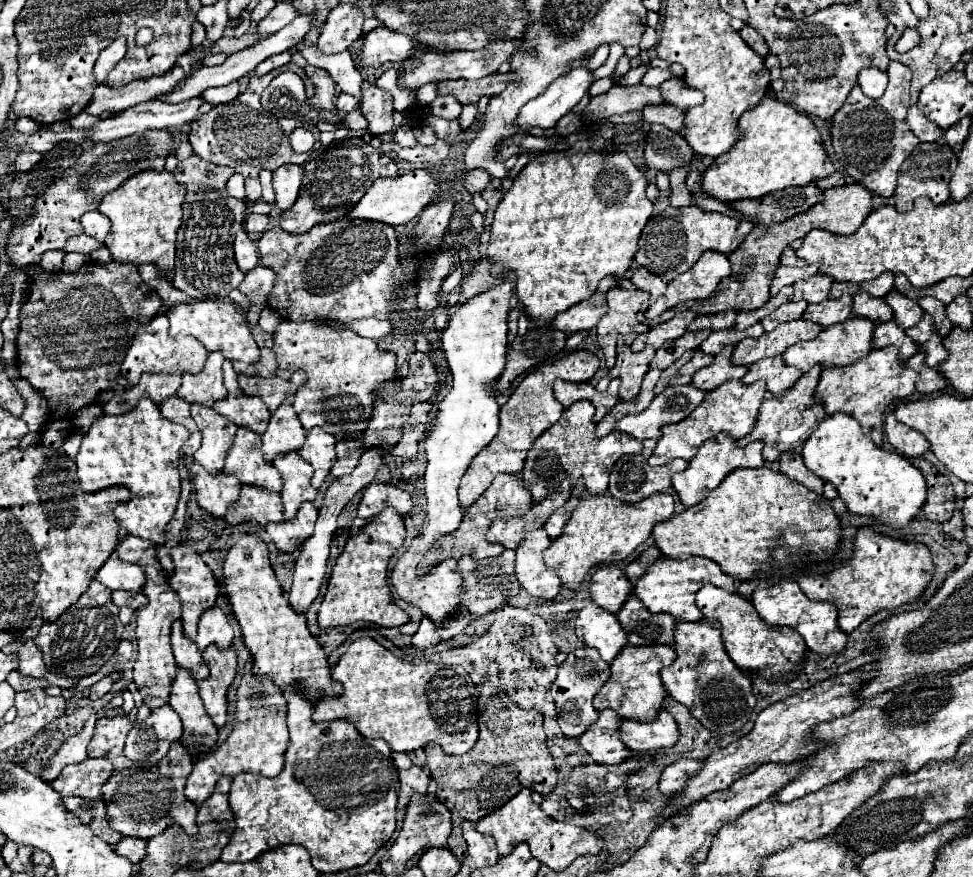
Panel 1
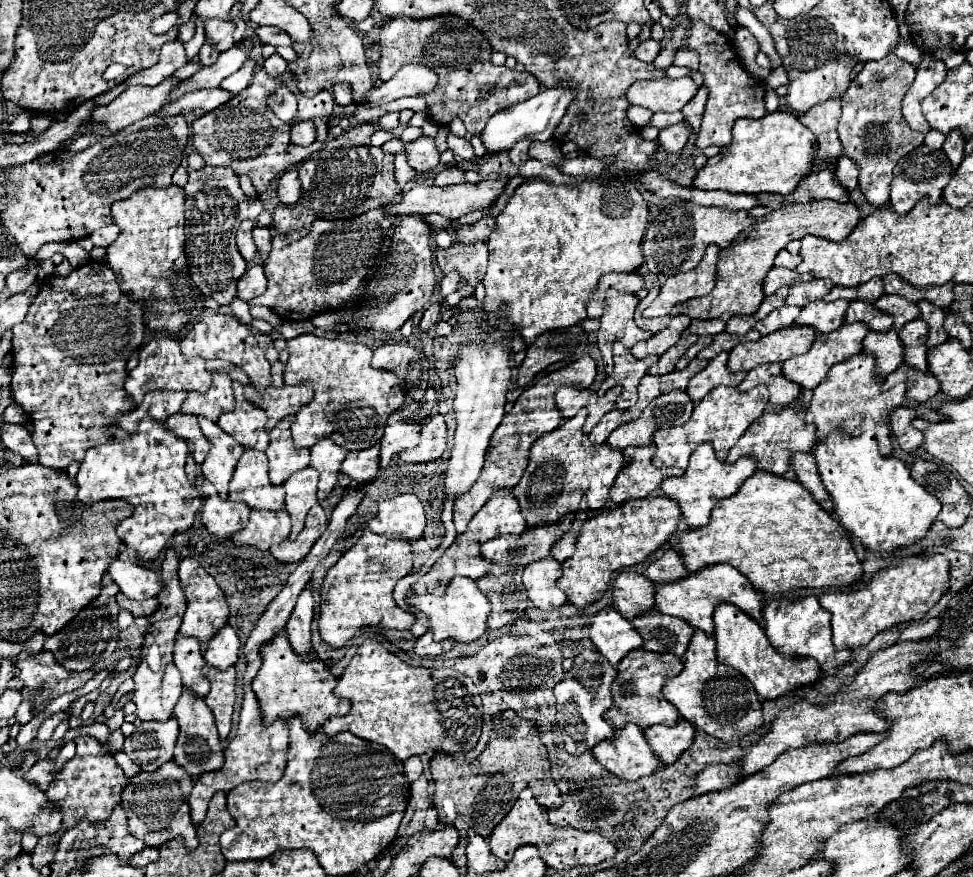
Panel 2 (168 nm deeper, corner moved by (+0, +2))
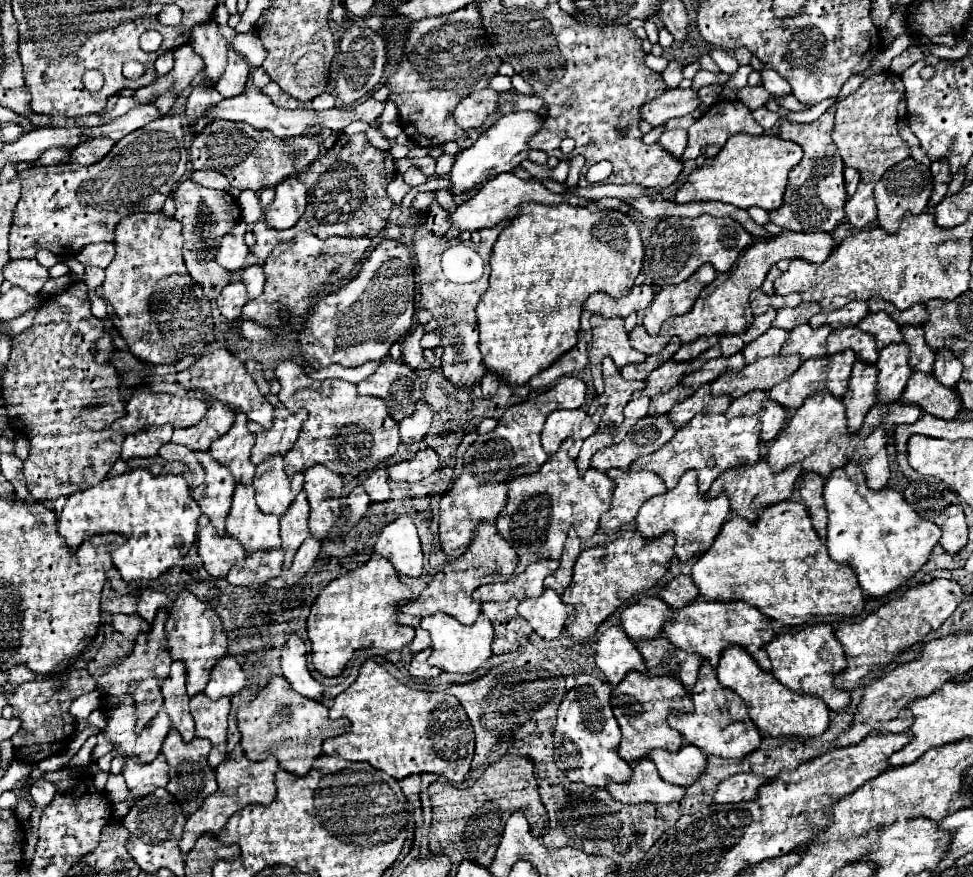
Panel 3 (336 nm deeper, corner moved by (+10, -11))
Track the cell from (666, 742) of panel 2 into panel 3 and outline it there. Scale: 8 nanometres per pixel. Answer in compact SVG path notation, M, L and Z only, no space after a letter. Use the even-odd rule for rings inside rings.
M690 744L682 746L676 752L650 750L648 756L654 760L660 778L678 786L688 786L706 768L706 754L702 754L702 750Z

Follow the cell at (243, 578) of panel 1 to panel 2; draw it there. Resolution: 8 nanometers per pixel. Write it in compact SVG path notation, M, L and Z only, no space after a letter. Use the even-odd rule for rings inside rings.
M284 631L262 647L262 667L256 679L252 681L252 691L260 703L262 721L266 725L272 725L272 721L276 719L300 717L306 719L308 733L318 731L328 717L344 715L350 711L350 701L338 699L334 695L334 687L336 687L336 677L326 669L326 665L320 659L310 659L310 661L300 659L292 651Z

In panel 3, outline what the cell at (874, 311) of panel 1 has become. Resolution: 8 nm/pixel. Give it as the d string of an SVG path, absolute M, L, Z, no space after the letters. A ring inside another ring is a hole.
M844 326L838 330L832 330L830 338L828 338L828 352L842 352L842 350L854 350L858 360L862 362L876 362L878 360L878 350L876 350L876 342L872 334L866 334L862 330L858 330L858 326Z

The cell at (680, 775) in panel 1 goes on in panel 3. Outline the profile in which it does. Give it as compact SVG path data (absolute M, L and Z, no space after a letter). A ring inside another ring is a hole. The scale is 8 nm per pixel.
M734 774L718 784L714 792L714 802L742 802L746 798L754 798L754 790L766 782L764 776L754 774Z

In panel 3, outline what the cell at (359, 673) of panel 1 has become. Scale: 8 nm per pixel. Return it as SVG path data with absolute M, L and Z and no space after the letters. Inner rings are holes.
M366 660L358 670L356 680L334 698L330 718L348 718L352 726L350 732L324 740L322 750L328 756L340 756L352 762L370 762L374 768L384 770L396 780L422 772L442 774L450 782L460 782L468 776L474 754L474 730L458 698L444 692L422 692L408 688L400 684L382 664L376 664L374 660Z

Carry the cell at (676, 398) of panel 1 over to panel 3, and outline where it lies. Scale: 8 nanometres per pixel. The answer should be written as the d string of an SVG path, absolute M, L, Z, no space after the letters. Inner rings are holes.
M666 414L656 418L642 418L620 444L606 446L598 450L592 458L592 468L598 468L602 472L610 468L628 468L638 456L652 454L660 446L664 446L672 436L676 434L676 426L668 420Z

